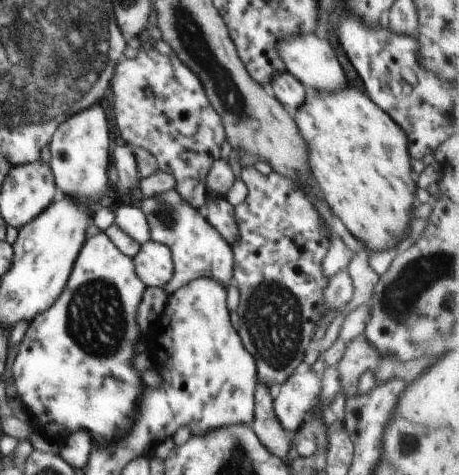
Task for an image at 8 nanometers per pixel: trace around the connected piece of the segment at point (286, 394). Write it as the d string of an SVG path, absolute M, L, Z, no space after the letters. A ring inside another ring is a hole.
M313 369L295 373L281 385L274 398L275 414L286 433L296 431L319 401L322 389L321 375Z

